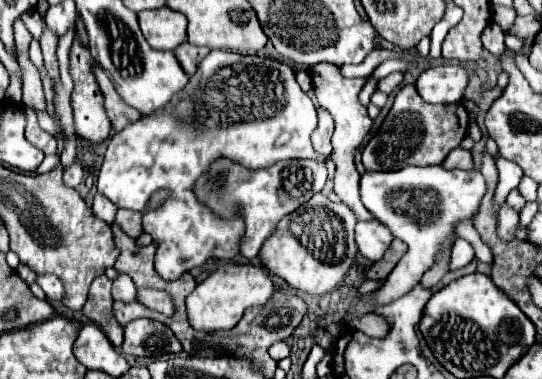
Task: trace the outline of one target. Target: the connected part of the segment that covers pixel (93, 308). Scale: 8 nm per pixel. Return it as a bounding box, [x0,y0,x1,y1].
[82,274,124,348]

